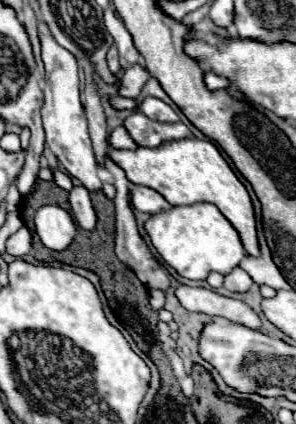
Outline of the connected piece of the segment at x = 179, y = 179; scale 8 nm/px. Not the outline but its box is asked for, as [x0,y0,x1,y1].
[109,138,259,256]

